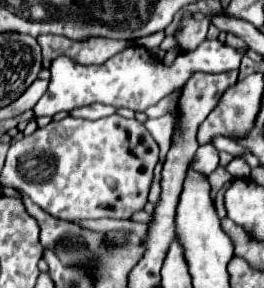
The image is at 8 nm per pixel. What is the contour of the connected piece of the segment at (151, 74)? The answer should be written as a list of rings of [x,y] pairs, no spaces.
[[[204,40],[196,50],[180,52],[176,60],[166,66],[156,60],[150,50],[144,46],[132,44],[120,54],[108,58],[102,64],[78,64],[70,58],[56,58],[50,66],[50,82],[46,94],[34,106],[36,116],[54,116],[58,112],[70,112],[80,106],[88,106],[94,102],[108,104],[114,108],[130,108],[134,112],[142,112],[148,106],[154,106],[160,98],[168,96],[172,90],[182,88],[186,80],[194,72],[228,72],[240,66],[242,52],[222,44],[220,40]]]

